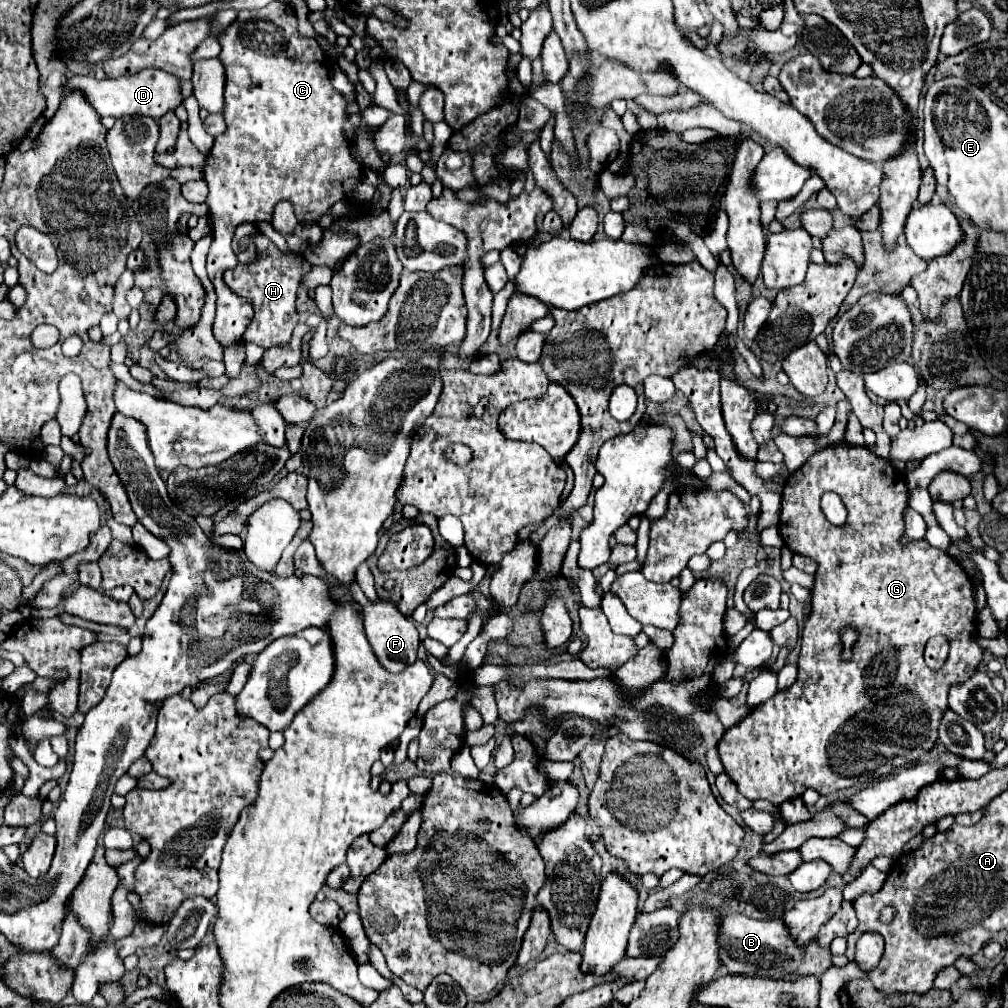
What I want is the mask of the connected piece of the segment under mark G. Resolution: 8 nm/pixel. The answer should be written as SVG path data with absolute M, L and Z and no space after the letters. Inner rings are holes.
M847 442L841 444L831 444L823 450L817 450L797 472L793 472L783 488L781 494L781 520L779 520L779 534L785 540L785 546L791 548L791 552L809 556L817 562L817 572L815 572L815 586L811 590L811 614L805 620L803 632L801 632L801 654L799 654L799 676L797 682L785 690L781 690L779 694L775 694L771 700L759 704L759 708L753 708L739 724L735 724L733 728L725 730L721 742L717 744L721 762L725 772L731 776L731 780L737 784L737 790L749 798L749 800L769 800L771 804L779 806L785 800L791 798L799 798L807 788L815 788L819 794L829 796L841 788L863 788L863 786L871 786L875 780L879 780L883 774L913 764L915 760L919 760L923 754L931 752L931 748L935 746L937 740L937 728L939 728L939 720L943 718L943 712L947 712L947 694L951 684L963 684L961 680L967 680L967 676L971 676L971 672L975 672L975 668L981 666L983 662L983 646L977 642L975 634L977 634L977 608L975 608L975 588L973 582L969 578L969 574L961 568L961 564L951 558L947 552L943 552L941 548L931 546L925 538L921 540L913 540L903 544L901 538L905 534L905 510L907 510L907 500L909 500L909 488L907 482L903 480L903 472L899 468L895 468L889 460L875 456L871 450L863 448L863 446L851 446ZM825 492L835 492L841 496L849 516L847 522L843 526L833 526L825 514L821 512L821 496ZM843 626L855 626L859 630L859 640L853 644L853 658L851 660L841 660L841 652L843 652L843 644L839 640L839 630ZM935 634L945 634L951 642L949 648L949 656L943 664L943 668L939 670L931 670L925 660L923 660L923 650L925 644L931 636Z

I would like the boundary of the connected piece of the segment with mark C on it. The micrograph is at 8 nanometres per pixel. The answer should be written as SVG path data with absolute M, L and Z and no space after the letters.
M249 10L247 20L235 20L221 36L219 60L225 66L225 122L227 130L215 138L211 152L207 154L203 178L209 186L207 206L211 220L213 241L207 254L207 274L217 294L217 316L213 334L223 346L233 346L241 340L253 308L245 298L235 296L223 282L223 272L238 264L231 242L233 232L243 222L271 220L273 208L279 200L289 200L295 208L299 222L317 222L337 200L351 194L353 186L361 180L361 166L351 158L349 140L343 136L343 122L347 118L347 100L331 86L329 64L323 48L313 38L299 34L297 16L285 10L277 20L265 20L261 12Z

